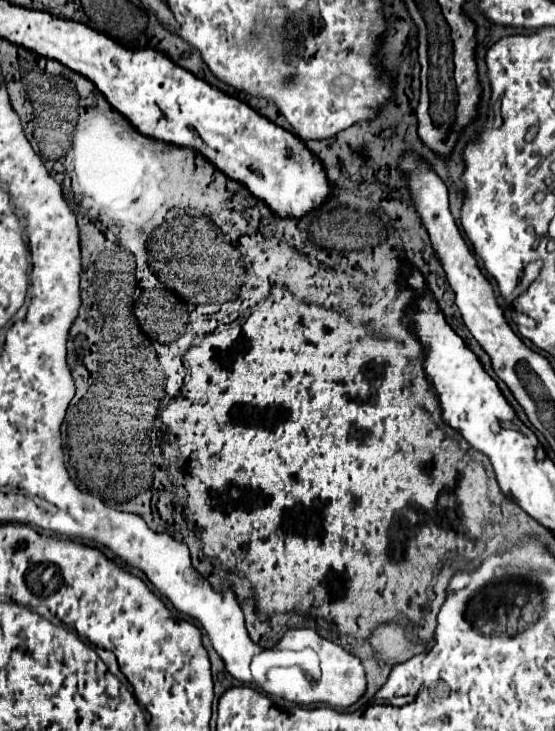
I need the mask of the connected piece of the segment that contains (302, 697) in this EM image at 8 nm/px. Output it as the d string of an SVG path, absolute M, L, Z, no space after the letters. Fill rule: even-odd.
M305 628L305 630L289 630L289 634L283 638L281 646L289 646L289 650L301 648L305 652L305 662L295 662L291 666L277 666L273 670L273 676L269 678L285 678L281 682L267 682L265 692L279 696L287 702L293 704L329 704L329 706L339 706L347 708L355 704L367 690L367 680L365 680L365 670L359 662L357 656L347 652L345 648L321 638L315 630Z

